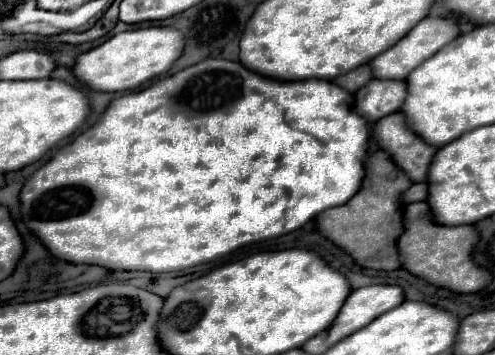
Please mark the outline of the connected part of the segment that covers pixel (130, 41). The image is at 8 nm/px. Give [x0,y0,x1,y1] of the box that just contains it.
[73,26,181,92]

